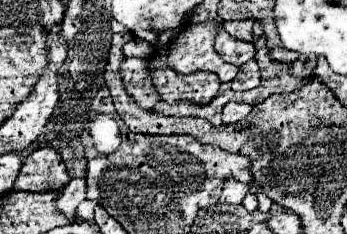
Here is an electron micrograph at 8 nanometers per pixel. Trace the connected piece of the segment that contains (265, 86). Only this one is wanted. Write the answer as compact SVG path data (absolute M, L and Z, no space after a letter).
M255 21L253 33L255 33L253 45L257 47L255 61L259 63L259 69L261 69L261 85L251 89L251 91L229 93L229 101L243 101L249 105L259 105L261 101L265 101L273 93L291 93L291 91L295 91L311 81L313 69L317 65L315 57L301 55L293 63L273 61L269 57L267 45L265 45L265 33L263 33L261 21Z

